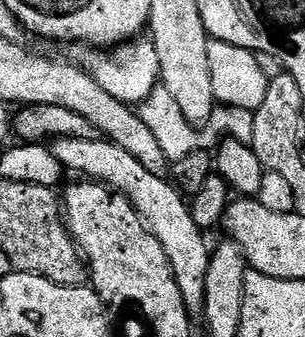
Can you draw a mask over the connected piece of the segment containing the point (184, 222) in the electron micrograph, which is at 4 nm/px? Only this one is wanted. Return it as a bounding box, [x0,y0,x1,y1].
[52,137,212,315]

